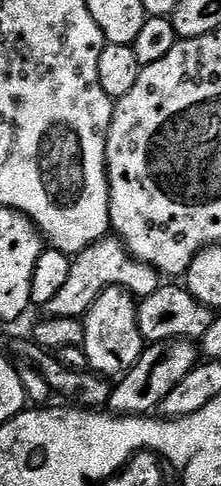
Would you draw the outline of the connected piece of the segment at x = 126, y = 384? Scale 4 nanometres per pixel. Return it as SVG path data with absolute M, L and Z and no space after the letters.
M167 340L148 344L135 366L127 374L119 377L108 399L107 407L117 416L147 416L155 413L160 407L162 398L166 398L166 394L170 394L170 390L174 390L174 386L178 386L178 382L182 382L182 378L186 378L186 374L190 374L190 370L196 367L198 363L196 352L198 356L197 345L191 340Z

